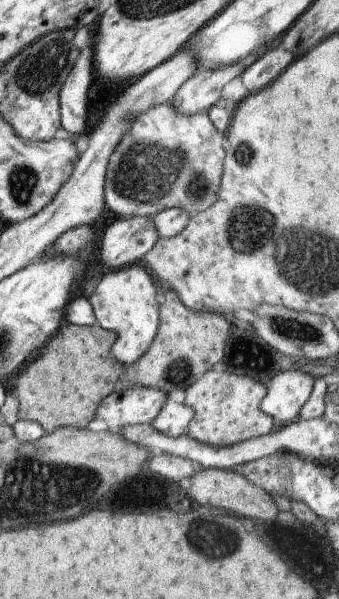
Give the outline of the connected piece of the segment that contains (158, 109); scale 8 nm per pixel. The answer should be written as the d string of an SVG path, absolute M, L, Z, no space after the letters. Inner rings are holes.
M170 101L146 109L130 121L126 133L108 155L103 200L116 218L151 215L178 207L191 216L216 201L222 177L224 134L218 132L207 112L184 115Z

